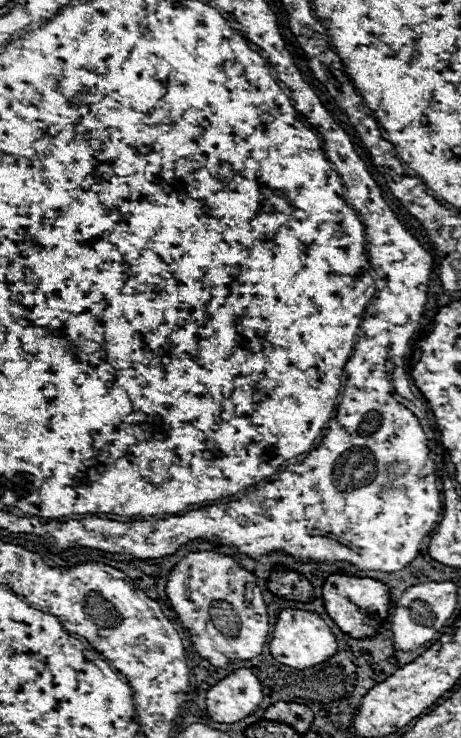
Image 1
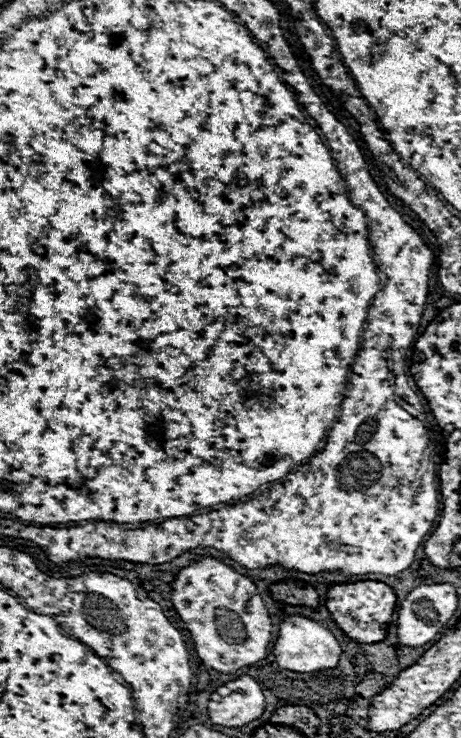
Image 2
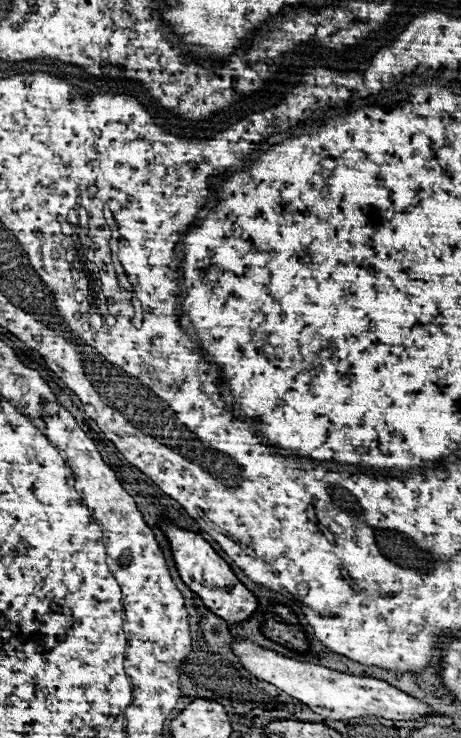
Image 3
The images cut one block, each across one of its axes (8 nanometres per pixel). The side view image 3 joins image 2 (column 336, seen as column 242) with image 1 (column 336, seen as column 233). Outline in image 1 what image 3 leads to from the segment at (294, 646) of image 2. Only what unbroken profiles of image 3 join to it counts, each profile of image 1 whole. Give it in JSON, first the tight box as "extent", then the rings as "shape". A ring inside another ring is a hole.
{"extent":[270,608,338,668],"shape":[[[286,608],[278,614],[272,640],[270,640],[270,652],[278,662],[288,664],[292,668],[310,668],[314,664],[328,660],[332,654],[336,654],[336,650],[338,650],[338,644],[334,634],[316,612]]]}

